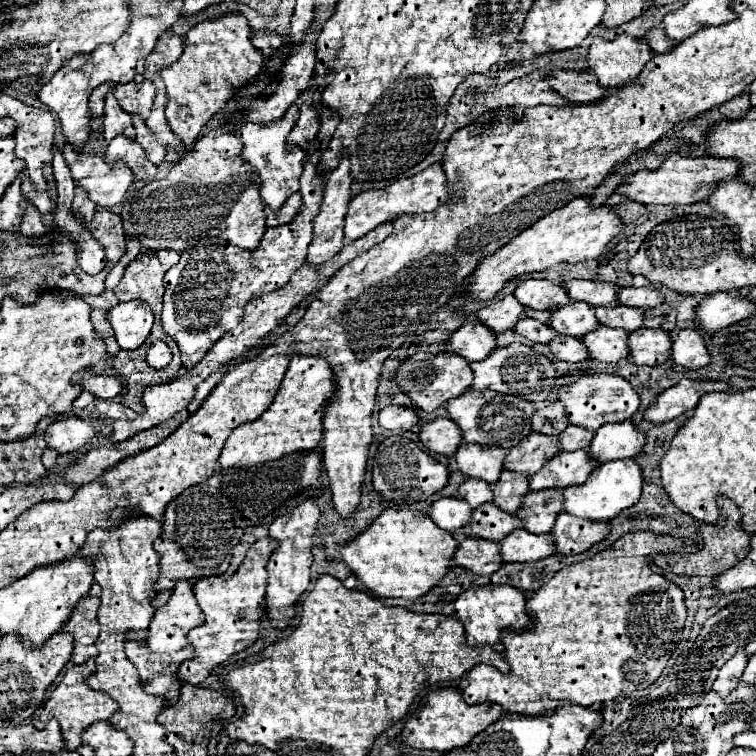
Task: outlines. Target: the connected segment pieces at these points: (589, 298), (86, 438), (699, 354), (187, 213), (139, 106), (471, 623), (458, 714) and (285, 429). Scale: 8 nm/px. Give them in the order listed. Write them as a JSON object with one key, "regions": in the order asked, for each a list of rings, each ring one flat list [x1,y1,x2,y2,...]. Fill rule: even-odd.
{"regions":[[[569,279,563,285,569,291,571,301,583,301,589,305,603,305,603,307,619,305,619,299,615,295,617,285,601,281,585,281,585,279]],[[65,413,57,415,55,421,45,431,45,441,49,447,57,449,59,453,73,453,75,449,87,445,95,435,95,429,91,423,87,423,83,417]],[[697,329,679,331,671,347,671,363,687,369,699,369,709,365,709,351]],[[223,127,199,137,161,181,151,181,135,191,133,197,125,199,121,211,125,235,129,239,137,239,143,253,155,253,157,249,173,249,177,253,183,253,203,237,223,237,241,249,255,249,265,233,265,211,259,195,261,179,255,169,239,157,241,147,241,141],[247,173,249,181,243,183,241,177]],[[131,81,125,85,115,87,115,99,127,113,139,113,141,117,149,117,151,107,153,107,153,97,155,97,155,85,151,81]],[[485,585,477,589,467,589,455,601,455,615,465,627,467,645,495,645,499,641,499,633,503,629,525,629,529,625,529,617,525,613,525,593,509,587,509,585]],[[447,687,447,689,435,689,427,693,421,699,421,709,417,717,407,719,401,731,401,741,415,749,435,749,439,753,447,753,457,747,465,747,477,733,487,729,493,721,501,717,503,709,497,703,479,703,479,705,467,705,461,697,459,689]],[[295,355,289,363,289,369,281,381,281,387,271,407,257,421,243,423,237,429,233,429,231,437,225,441,225,447,219,457,219,469,225,471,229,467,255,467,281,459,283,455,295,451,315,449,321,441,323,407,325,401,333,395,333,391,333,371,325,359]]]}

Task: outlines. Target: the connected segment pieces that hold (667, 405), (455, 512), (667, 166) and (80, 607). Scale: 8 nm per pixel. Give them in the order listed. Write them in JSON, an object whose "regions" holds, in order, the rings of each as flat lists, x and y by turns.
{"regions":[[[681,379,677,385,665,389,649,409,645,409,643,417,653,423,661,425,667,423,685,411,693,409,699,399,709,391,727,391,729,385,723,381,693,381,693,379]],[[441,497,431,503,429,507,431,521,437,523,437,527,455,533,461,529,461,525,467,525,471,519,471,507,465,499,459,497]],[[671,153,671,157,663,157,661,165,651,171,651,169,639,169,637,173,631,173,625,177,621,185,617,185,619,195,639,201,639,203,681,203,681,205,691,205,701,199,705,199,711,193,711,185,721,181,721,179,733,179,739,173,739,161,735,159,719,159,719,157,689,157,689,155,679,155]],[[85,597,75,605,69,621,65,621,63,625,63,631,75,637,75,651,71,657,75,665,85,663,89,657,97,655,97,649,93,645,99,635,97,609,99,609,99,597]]]}

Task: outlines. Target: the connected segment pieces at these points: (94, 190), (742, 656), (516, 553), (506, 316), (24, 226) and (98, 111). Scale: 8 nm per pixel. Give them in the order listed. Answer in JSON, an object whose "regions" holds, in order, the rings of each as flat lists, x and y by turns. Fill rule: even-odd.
{"regions":[[[65,143,63,155,77,185,81,185,91,201,103,209,117,205,133,185,133,171,125,161,107,163,105,157,97,153,77,153,69,143]],[[739,647,737,653,719,669,719,677,715,679,713,689,715,689,721,697,729,695,729,693,737,687,737,683,739,683,739,679,741,679,741,673,743,673,743,669,745,669,745,665,747,665,747,659,749,659,749,655,747,655,745,647]],[[515,529,501,541,501,557,505,557,505,563,533,563,553,553,551,535,533,535,525,529]],[[507,295,503,299,493,301,491,305,479,309,477,317,485,327,493,329,495,333,501,333,501,331,513,329,515,323,519,321,519,317,523,317,523,305,513,295]],[[27,199,25,201,27,205,25,205,25,213,23,213,23,217,21,217,21,233,23,235,29,235,29,237,37,237,37,235,43,235,43,233,47,233,49,229,41,223,41,213,39,213,39,209,31,203,31,199]],[[107,83,99,85,97,89,93,89,93,93,91,93,91,97,89,97,91,117,99,117,99,115,103,115,105,93,107,93,107,89,109,89]]]}

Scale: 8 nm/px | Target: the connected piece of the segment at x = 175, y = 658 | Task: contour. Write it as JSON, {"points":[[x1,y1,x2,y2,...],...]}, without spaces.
{"points":[[179,581,177,587,173,589,171,597,167,599,165,605,157,607,153,621,147,629,147,639,145,641,133,641,129,639,125,643,125,653,127,659,135,665,135,669,139,671,141,677,141,685,149,695,157,695,163,697,167,703,177,701,179,697,179,683,175,681,175,671,177,667,185,661,193,657,193,649,187,643,187,633,189,629,193,629,193,625,201,625,203,623,203,613,195,601,193,595,193,587,187,581]]}

